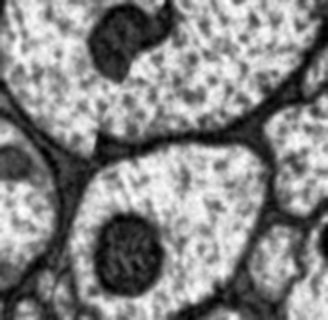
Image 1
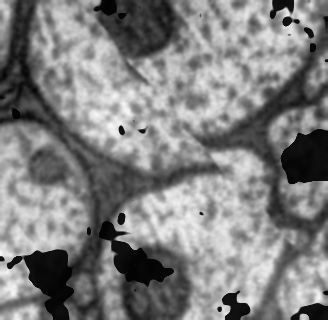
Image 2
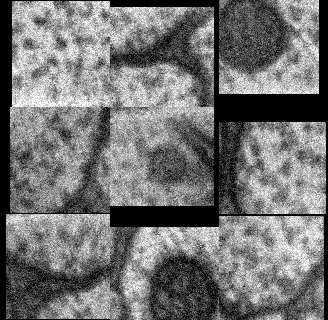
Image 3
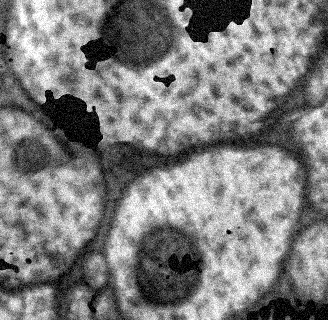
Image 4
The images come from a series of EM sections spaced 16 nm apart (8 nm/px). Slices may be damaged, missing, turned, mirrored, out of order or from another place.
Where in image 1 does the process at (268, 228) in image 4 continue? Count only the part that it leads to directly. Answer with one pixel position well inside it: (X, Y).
(156, 233)

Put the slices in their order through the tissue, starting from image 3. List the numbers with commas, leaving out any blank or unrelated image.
3, 4, 1, 2

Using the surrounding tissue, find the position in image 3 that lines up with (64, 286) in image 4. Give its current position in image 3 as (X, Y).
(294, 311)

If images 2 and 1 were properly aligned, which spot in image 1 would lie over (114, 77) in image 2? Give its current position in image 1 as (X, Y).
(81, 74)

